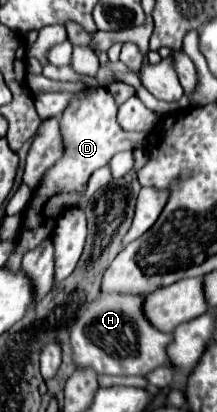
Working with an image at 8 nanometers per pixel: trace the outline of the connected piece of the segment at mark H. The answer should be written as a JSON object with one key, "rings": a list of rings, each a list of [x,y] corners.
{"rings":[[[100,292],[72,326],[74,364],[78,368],[92,366],[98,374],[114,376],[146,376],[150,370],[164,366],[168,362],[166,346],[172,342],[172,336],[156,330],[144,318],[142,302],[144,296]]]}

